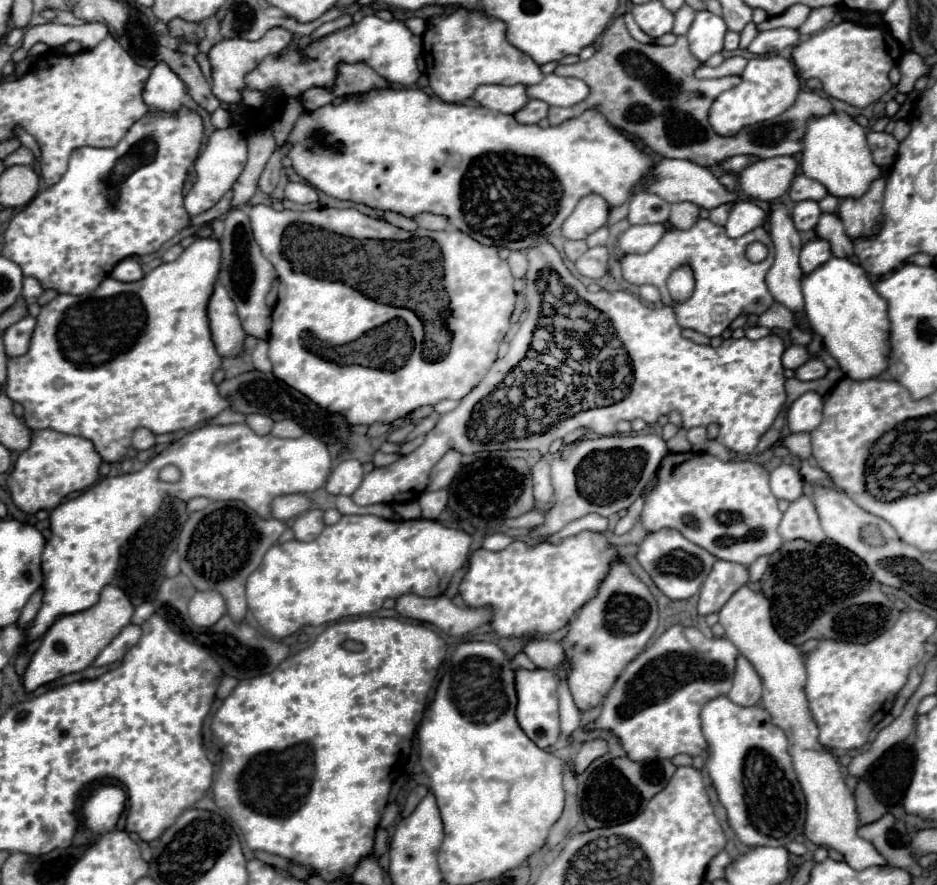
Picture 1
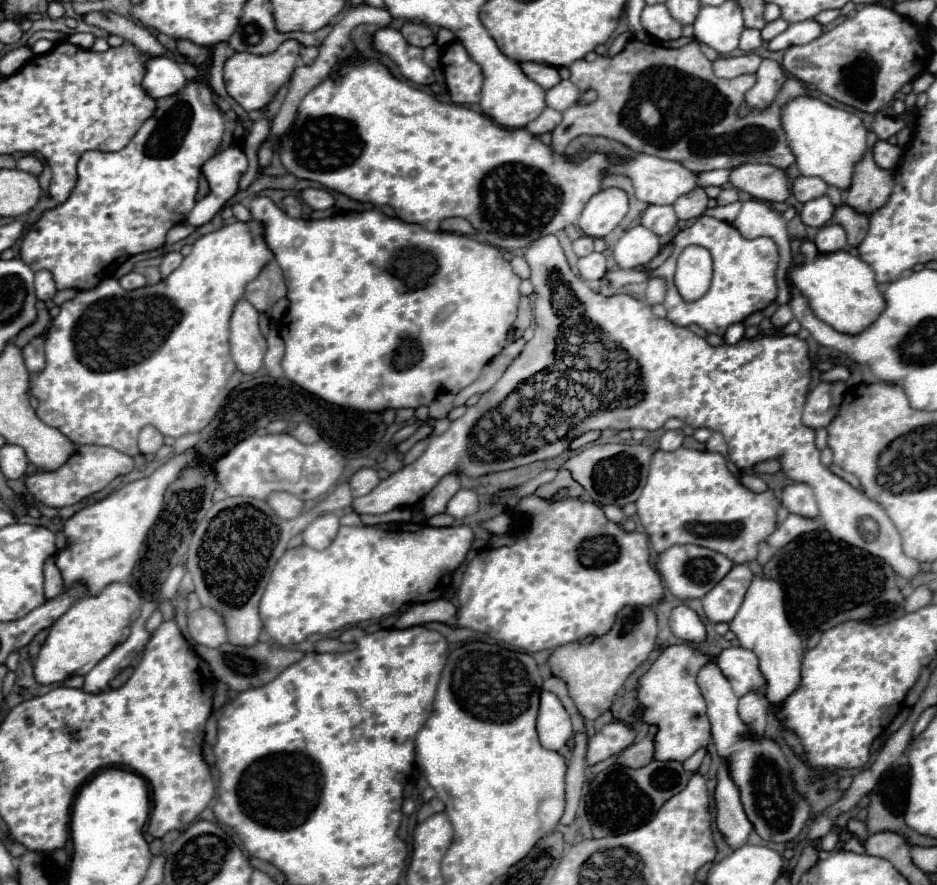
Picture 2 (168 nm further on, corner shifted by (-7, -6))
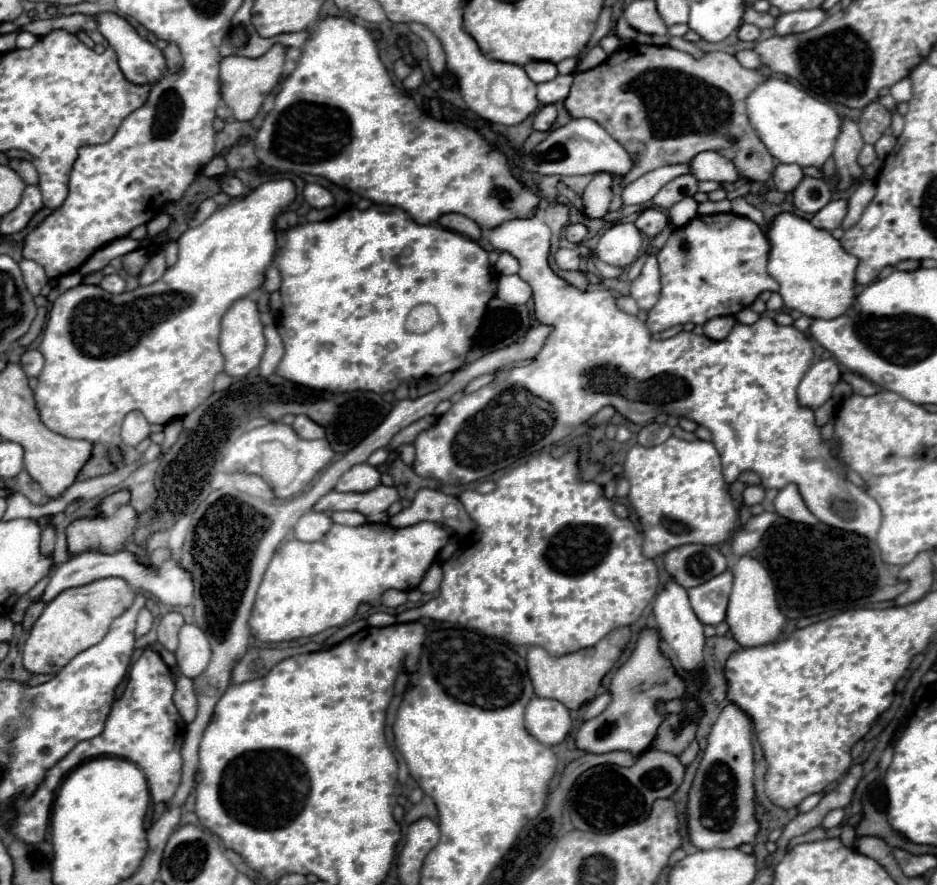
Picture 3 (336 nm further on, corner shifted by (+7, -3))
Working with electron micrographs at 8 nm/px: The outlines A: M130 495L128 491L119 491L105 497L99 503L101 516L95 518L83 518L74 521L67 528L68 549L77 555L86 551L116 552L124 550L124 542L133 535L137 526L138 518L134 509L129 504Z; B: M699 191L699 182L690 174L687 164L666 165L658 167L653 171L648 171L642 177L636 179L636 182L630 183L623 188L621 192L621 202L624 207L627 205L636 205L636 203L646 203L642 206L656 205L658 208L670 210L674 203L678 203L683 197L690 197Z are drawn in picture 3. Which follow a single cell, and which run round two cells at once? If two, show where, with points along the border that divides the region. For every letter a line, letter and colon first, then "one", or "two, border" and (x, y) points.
A: one
B: two, border (689, 174), (679, 174), (669, 180), (650, 199), (650, 203)

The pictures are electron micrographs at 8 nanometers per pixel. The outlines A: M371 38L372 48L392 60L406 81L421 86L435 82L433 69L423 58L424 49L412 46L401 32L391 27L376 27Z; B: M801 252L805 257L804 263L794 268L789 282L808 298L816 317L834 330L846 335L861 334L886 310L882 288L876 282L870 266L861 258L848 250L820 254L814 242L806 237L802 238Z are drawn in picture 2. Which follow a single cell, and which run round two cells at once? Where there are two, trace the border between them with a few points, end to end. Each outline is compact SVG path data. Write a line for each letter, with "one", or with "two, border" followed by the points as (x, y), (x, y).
A: one
B: one

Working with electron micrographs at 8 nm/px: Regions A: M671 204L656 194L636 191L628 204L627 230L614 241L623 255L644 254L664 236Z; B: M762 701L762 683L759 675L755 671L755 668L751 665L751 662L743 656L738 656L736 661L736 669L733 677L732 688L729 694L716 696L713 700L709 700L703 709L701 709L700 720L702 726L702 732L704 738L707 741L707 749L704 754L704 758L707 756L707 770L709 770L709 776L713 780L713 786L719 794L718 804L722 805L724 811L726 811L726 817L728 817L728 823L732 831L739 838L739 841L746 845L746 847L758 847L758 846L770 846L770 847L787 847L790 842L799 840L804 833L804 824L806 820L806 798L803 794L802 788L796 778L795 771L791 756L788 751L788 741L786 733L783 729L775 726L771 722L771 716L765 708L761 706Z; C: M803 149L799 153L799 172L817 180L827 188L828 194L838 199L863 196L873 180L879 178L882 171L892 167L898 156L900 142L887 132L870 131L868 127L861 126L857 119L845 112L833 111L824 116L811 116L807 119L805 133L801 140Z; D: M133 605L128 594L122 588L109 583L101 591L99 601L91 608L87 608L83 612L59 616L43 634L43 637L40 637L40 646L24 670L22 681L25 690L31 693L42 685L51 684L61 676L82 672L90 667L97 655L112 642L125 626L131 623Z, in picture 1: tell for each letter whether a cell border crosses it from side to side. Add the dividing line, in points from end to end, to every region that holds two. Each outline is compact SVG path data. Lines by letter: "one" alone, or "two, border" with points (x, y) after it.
A: two, border (627, 224), (647, 223), (666, 224)
B: two, border (725, 695), (739, 705), (750, 706), (760, 704)
C: two, border (869, 130), (865, 134), (865, 139), (870, 150), (871, 159), (883, 169)
D: one

